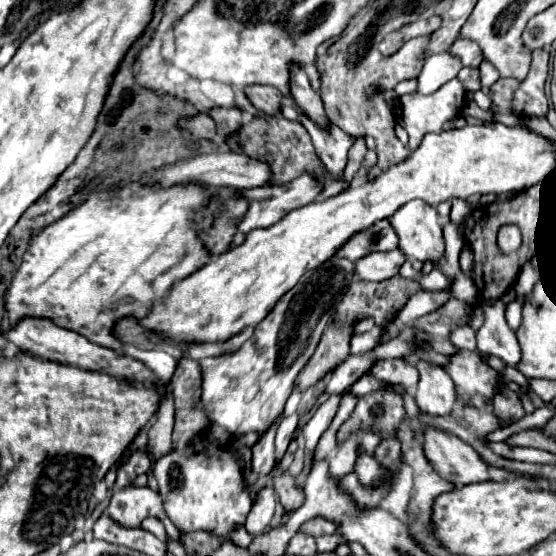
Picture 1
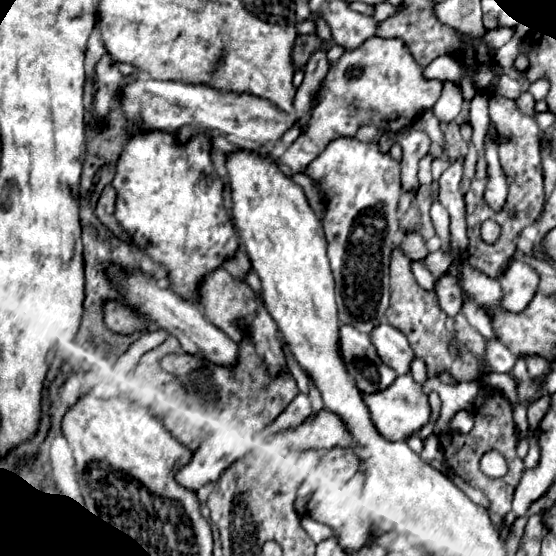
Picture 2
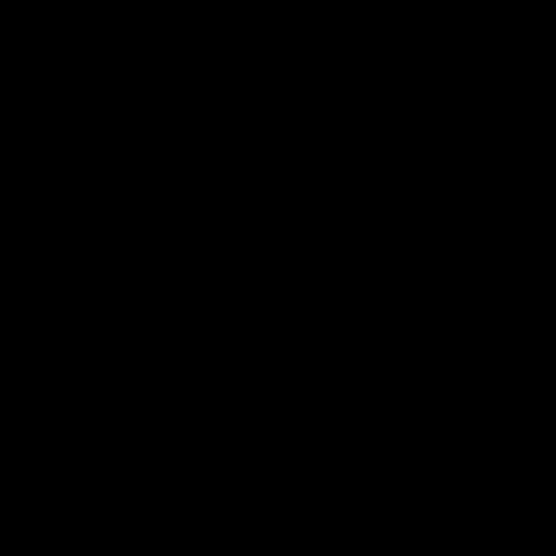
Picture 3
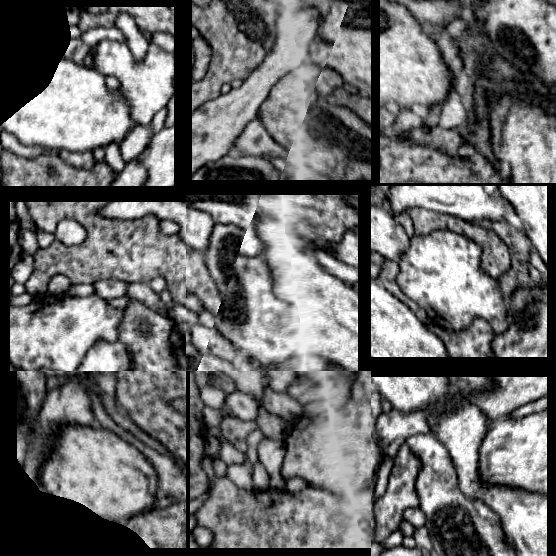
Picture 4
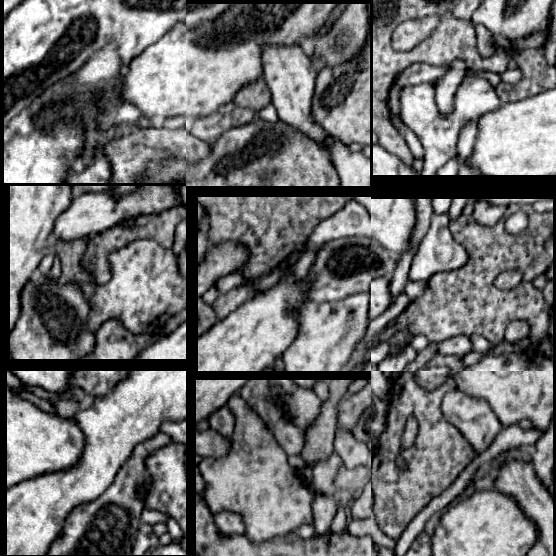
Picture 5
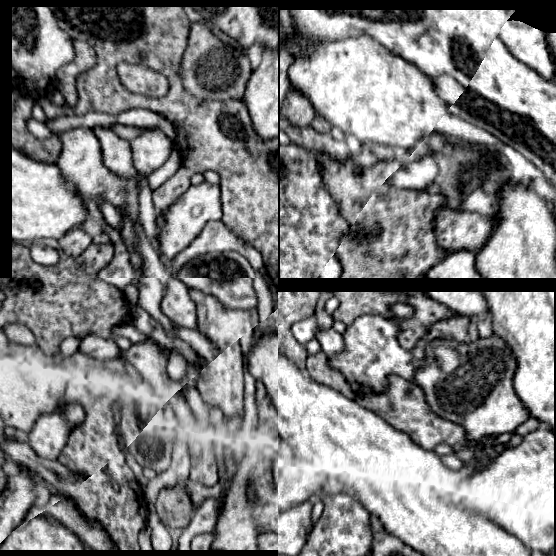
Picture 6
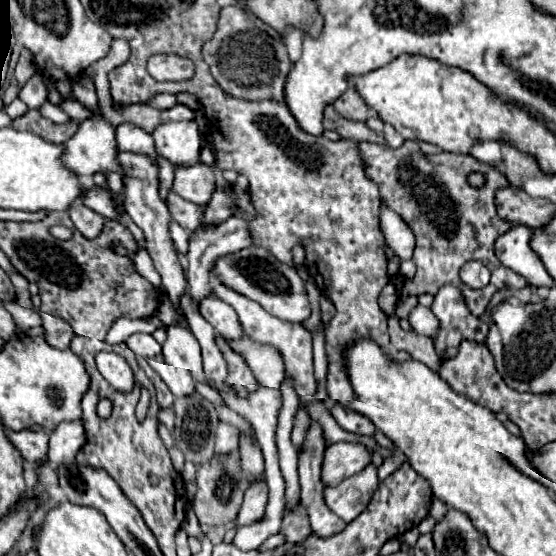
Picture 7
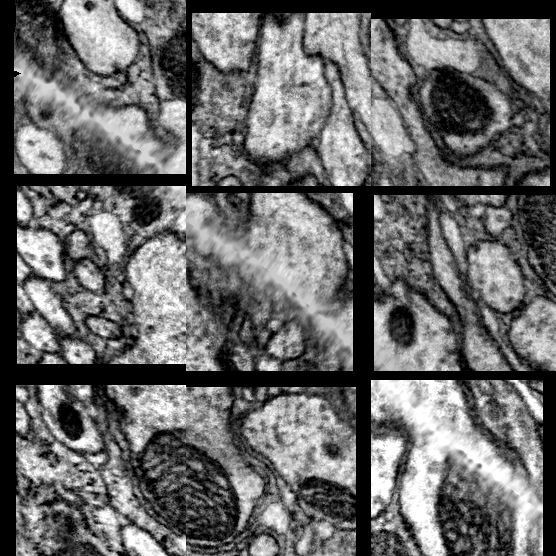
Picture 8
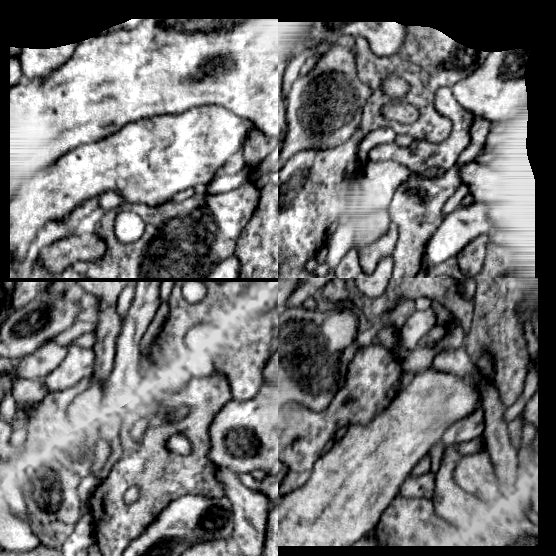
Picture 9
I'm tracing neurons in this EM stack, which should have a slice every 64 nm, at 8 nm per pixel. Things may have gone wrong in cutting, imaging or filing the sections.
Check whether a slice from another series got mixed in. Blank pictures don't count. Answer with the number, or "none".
8

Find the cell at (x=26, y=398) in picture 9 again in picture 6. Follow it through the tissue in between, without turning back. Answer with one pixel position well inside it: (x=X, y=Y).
(x=198, y=345)

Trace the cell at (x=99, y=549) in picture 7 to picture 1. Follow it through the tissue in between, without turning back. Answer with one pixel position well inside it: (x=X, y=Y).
(x=492, y=520)

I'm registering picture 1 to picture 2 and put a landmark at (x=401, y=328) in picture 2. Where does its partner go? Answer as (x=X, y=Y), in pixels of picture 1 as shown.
(x=372, y=284)

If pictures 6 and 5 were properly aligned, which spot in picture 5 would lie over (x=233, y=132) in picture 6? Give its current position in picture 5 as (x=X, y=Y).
(x=328, y=106)

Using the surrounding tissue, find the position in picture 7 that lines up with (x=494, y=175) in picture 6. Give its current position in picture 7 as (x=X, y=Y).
(x=544, y=160)

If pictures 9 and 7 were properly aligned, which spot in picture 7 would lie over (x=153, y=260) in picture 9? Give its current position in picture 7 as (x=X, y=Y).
(x=452, y=211)

